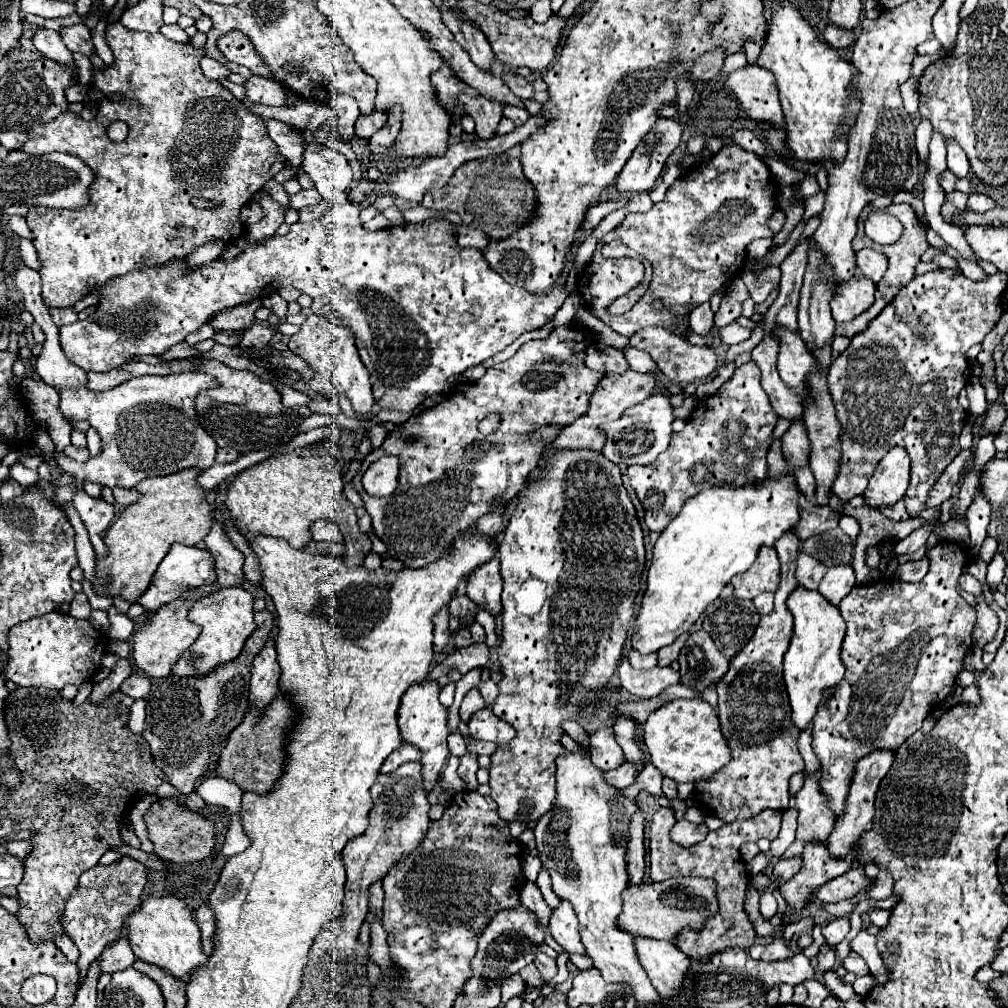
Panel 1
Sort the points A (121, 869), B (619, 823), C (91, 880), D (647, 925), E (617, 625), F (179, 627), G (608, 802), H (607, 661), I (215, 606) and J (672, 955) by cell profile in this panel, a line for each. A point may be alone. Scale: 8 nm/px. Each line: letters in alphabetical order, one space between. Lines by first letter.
A C
B G
D
E H
F
I
J

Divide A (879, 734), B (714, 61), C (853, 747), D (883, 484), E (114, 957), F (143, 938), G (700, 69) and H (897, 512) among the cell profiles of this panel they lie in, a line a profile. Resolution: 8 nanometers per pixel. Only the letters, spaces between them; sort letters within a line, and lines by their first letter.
A C
B G
D
E
F
H

